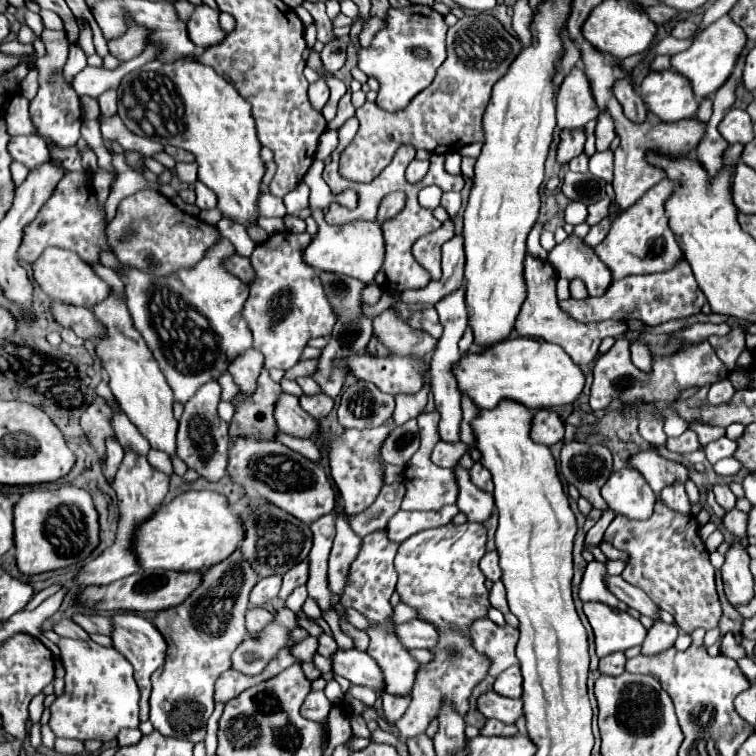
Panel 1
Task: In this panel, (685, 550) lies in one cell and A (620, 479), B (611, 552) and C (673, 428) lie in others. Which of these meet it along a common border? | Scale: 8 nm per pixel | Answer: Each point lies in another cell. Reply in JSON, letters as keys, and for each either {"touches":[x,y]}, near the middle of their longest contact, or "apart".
{"A":{"touches":[638,520]},"B":{"touches":[619,549]},"C":"apart"}

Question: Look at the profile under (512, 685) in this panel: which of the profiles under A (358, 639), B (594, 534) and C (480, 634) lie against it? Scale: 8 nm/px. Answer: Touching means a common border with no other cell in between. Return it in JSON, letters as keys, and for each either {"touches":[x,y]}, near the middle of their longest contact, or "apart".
{"A":"apart","B":"apart","C":{"touches":[505,669]}}

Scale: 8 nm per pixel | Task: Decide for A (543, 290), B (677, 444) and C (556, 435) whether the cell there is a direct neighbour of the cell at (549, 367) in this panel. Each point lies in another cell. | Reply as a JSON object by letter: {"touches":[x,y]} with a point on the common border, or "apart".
{"A":{"touches":[564,351]},"B":"apart","C":{"touches":[545,408]}}

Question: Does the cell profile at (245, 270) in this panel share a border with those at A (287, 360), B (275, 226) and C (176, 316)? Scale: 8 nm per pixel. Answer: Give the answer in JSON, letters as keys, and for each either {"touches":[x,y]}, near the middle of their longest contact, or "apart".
{"A":{"touches":[254,272]},"B":"apart","C":{"touches":[232,274]}}

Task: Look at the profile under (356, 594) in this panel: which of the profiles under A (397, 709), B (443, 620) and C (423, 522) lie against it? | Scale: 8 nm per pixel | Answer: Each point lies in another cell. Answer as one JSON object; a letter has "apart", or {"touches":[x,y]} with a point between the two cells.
{"A":{"touches":[396,694]},"B":{"touches":[394,567]},"C":{"touches":[389,537]}}

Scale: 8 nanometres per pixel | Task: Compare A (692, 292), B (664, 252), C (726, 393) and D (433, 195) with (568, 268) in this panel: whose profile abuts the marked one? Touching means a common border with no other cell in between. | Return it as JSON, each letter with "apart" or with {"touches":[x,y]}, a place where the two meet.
{"A":{"touches":[603,293]},"B":{"touches":[604,263]},"C":"apart","D":"apart"}

